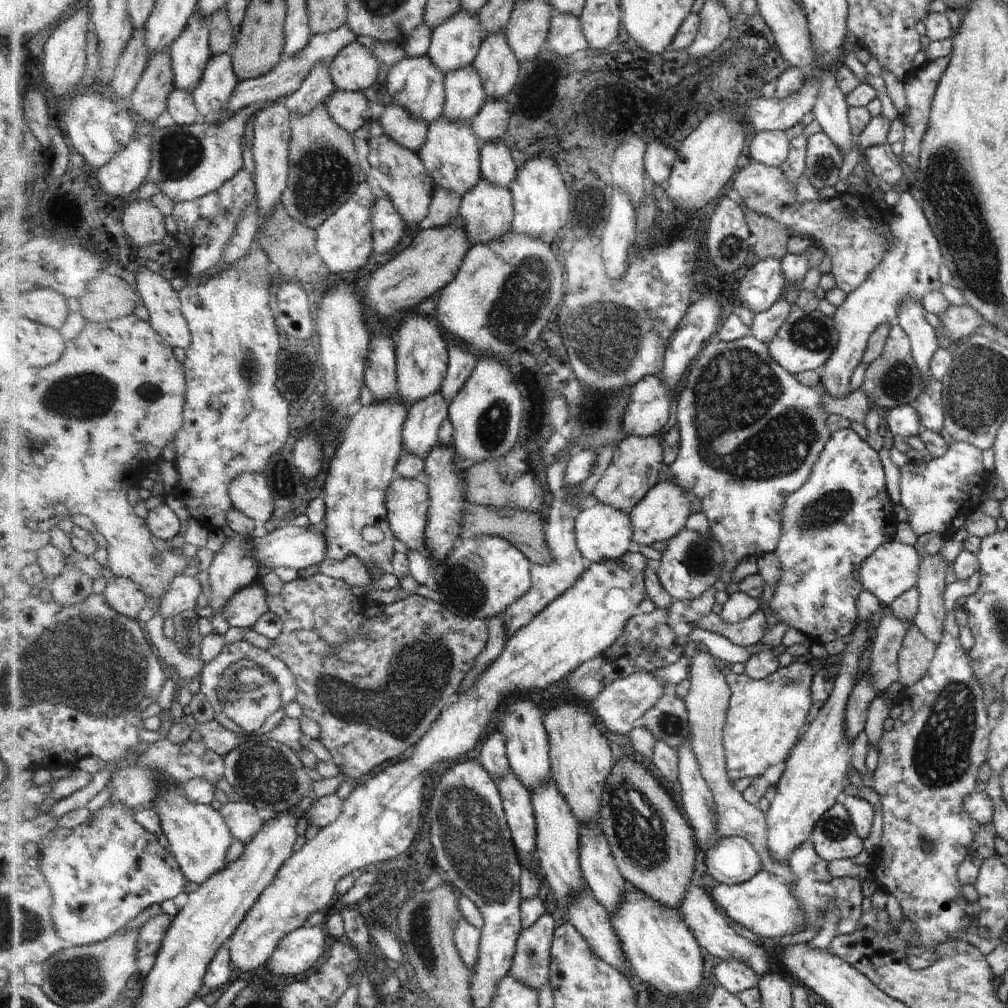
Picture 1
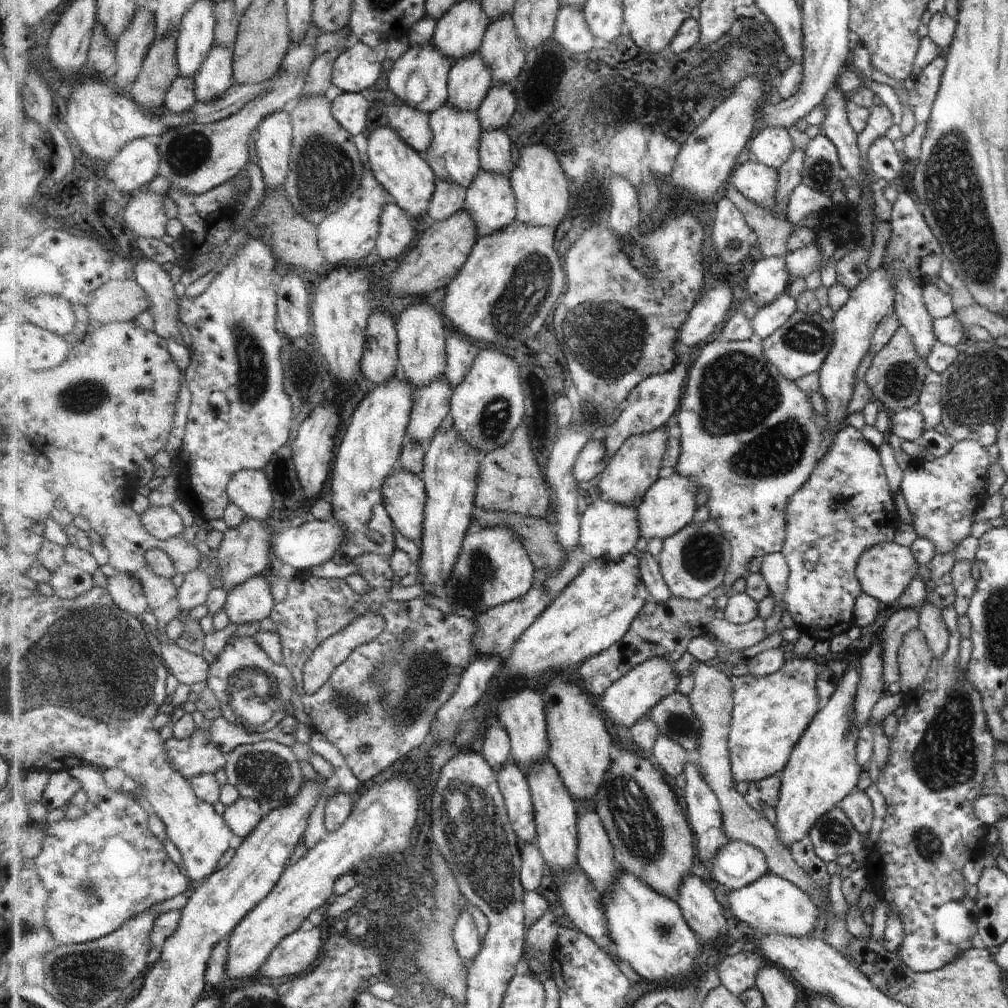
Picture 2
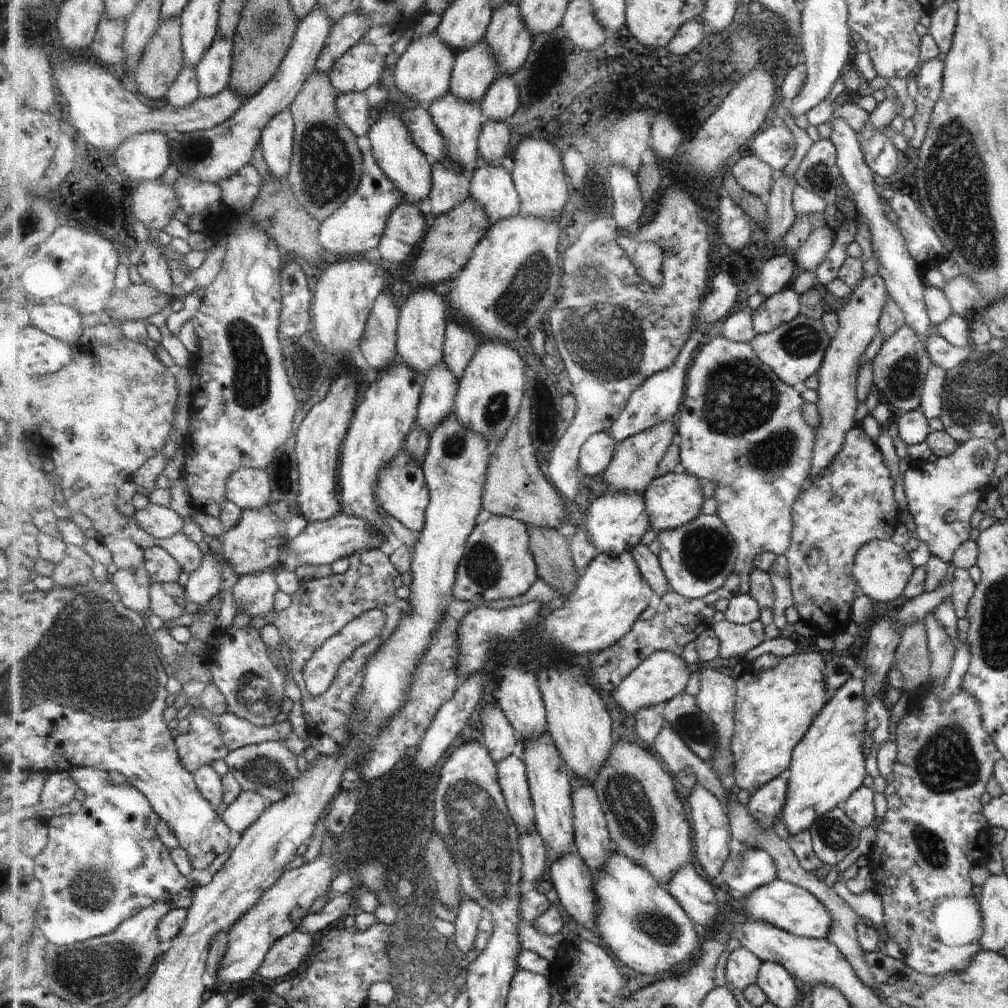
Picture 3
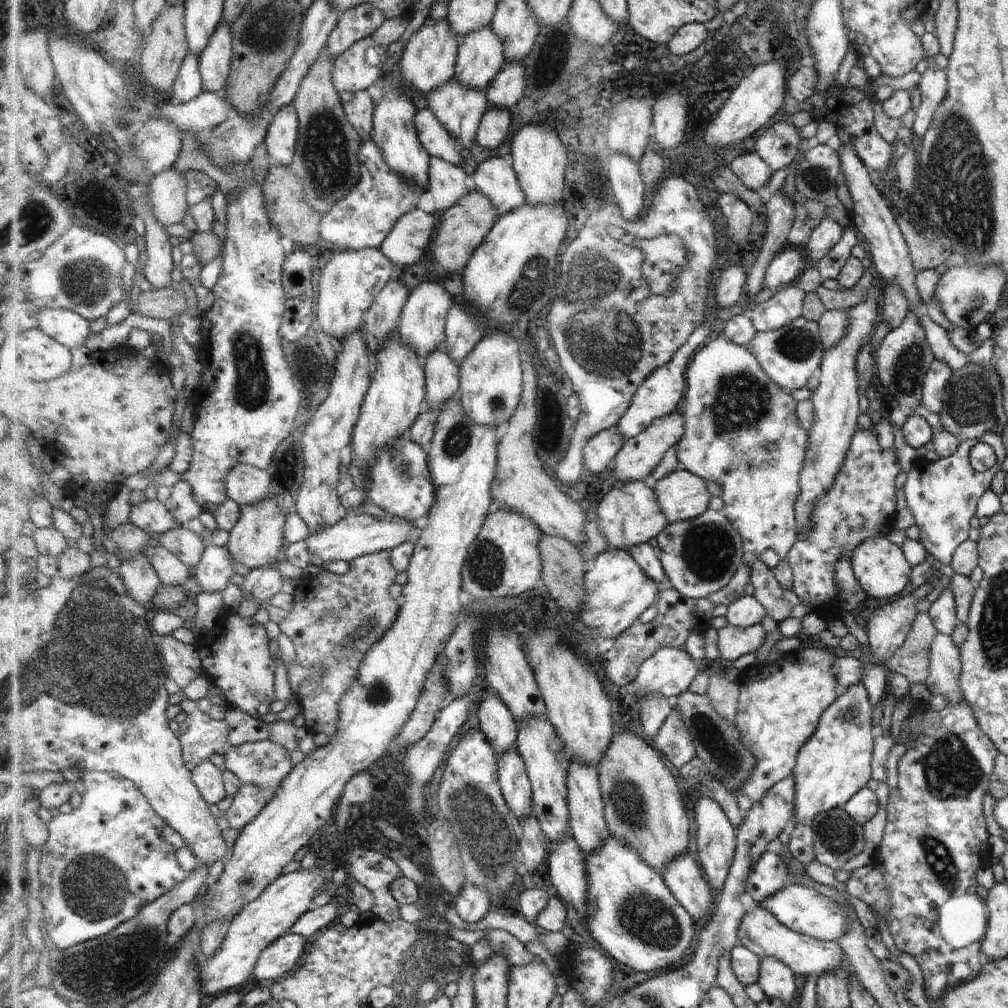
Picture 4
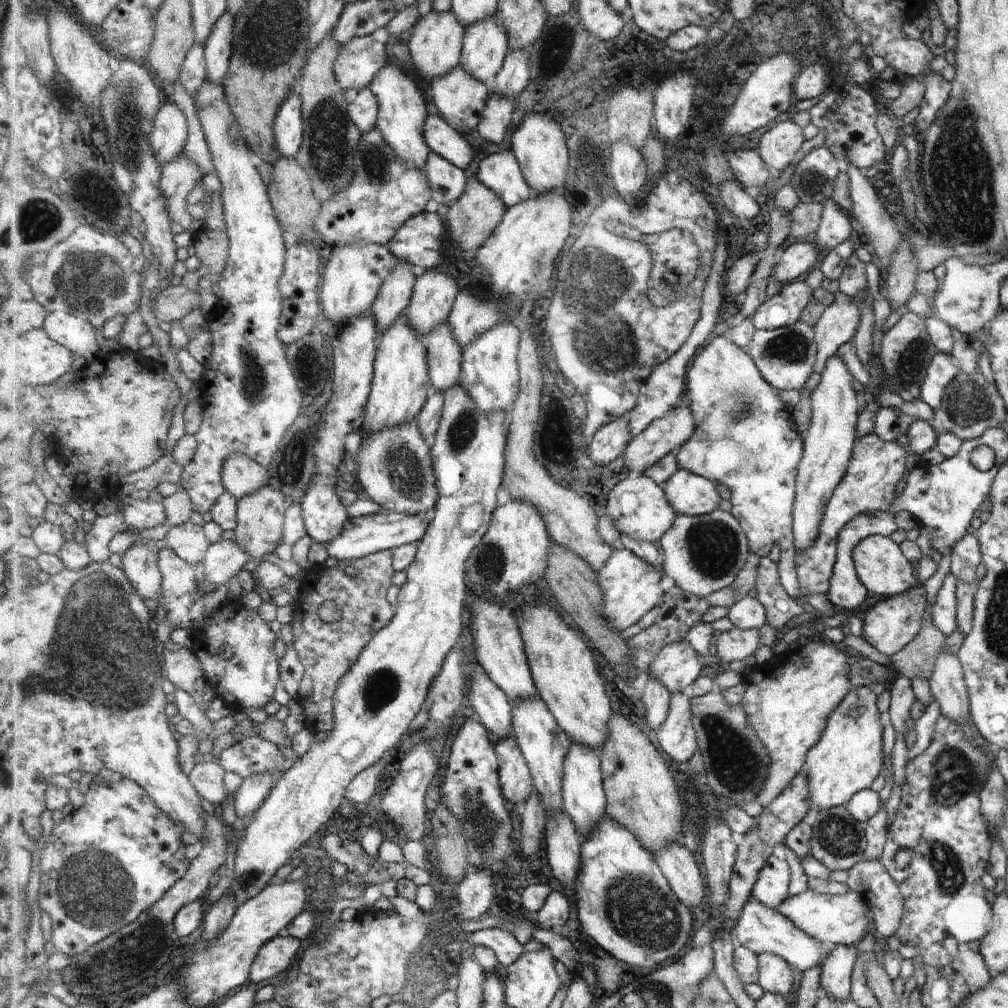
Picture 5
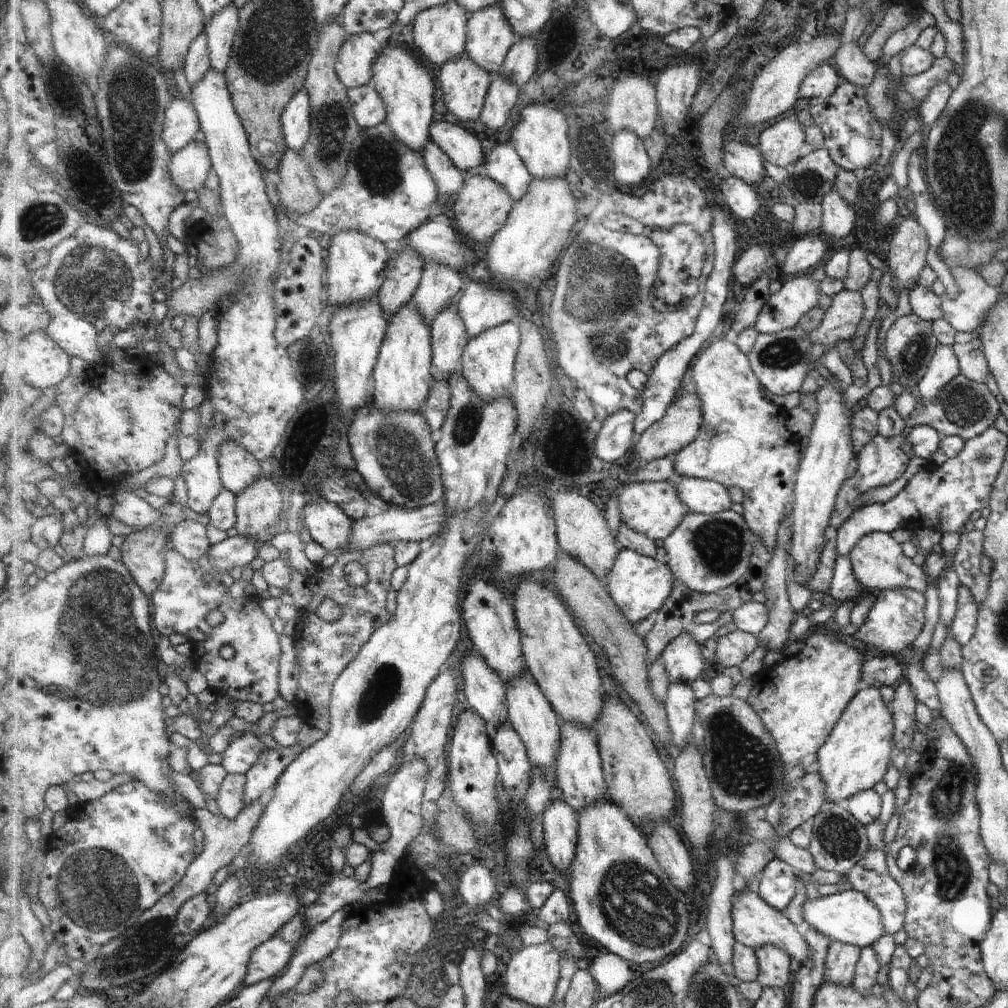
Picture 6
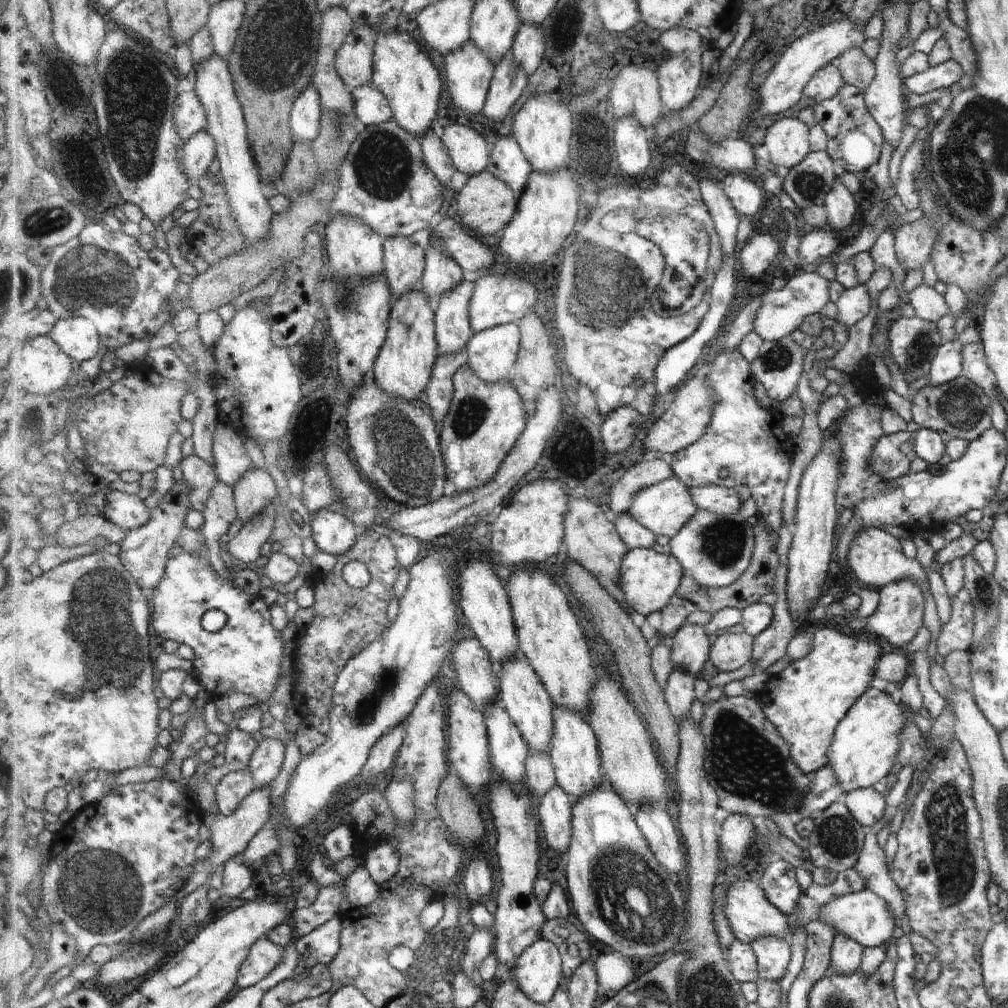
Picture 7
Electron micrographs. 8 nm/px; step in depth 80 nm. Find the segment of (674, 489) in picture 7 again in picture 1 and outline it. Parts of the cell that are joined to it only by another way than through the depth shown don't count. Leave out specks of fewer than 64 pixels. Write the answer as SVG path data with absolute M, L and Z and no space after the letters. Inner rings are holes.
M595 501L592 507L577 512L576 535L580 551L591 563L619 560L633 551L635 544L630 514L601 501Z

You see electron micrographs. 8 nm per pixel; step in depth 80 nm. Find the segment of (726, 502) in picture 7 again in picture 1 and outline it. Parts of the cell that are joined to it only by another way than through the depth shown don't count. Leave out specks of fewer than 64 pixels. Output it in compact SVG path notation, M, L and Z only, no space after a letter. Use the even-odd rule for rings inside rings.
M663 480L657 483L649 492L643 501L635 509L628 512L632 518L635 544L644 544L649 546L653 542L669 542L677 537L691 516L690 492L679 486L673 481Z

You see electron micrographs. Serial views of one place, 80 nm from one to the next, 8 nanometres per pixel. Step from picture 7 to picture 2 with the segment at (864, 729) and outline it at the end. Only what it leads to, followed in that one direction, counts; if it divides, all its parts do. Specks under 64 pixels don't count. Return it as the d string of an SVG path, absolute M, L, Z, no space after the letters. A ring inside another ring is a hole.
M851 666L845 668L844 675L835 685L829 700L818 710L812 718L811 724L804 730L801 740L793 749L786 769L782 772L782 789L780 799L775 806L776 829L782 843L787 846L795 845L801 838L807 836L809 829L825 813L828 813L836 804L848 796L851 788L857 784L859 772L863 771L855 761L855 744L859 727L856 724L855 698L859 687L860 676Z

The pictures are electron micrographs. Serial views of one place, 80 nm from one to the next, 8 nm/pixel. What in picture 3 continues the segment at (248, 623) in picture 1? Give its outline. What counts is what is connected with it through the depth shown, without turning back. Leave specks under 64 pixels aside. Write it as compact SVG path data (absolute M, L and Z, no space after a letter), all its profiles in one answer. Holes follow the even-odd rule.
M276 570L257 571L243 575L231 589L237 606L237 613L264 617L269 612L276 612L274 606L279 592Z

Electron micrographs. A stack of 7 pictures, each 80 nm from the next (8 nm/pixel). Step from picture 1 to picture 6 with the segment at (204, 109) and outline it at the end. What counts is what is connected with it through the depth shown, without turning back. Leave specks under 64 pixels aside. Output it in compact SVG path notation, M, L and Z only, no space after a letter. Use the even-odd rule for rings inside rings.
M231 4L221 14L217 14L206 26L206 36L209 44L211 68L225 74L229 62L232 62L233 46L240 26L240 8Z

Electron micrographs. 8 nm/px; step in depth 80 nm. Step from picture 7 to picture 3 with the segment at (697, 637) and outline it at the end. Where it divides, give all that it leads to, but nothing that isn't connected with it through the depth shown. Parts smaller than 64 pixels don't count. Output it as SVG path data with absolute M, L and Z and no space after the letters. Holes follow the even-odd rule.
M679 649L671 651L659 651L655 652L651 656L648 656L628 677L625 678L618 686L617 690L614 690L614 696L611 695L611 700L615 698L617 704L623 708L629 714L636 714L645 707L666 703L672 698L675 698L678 694L683 693L683 690L687 688L687 682L689 682L689 676L691 676L692 670L683 658L683 652Z

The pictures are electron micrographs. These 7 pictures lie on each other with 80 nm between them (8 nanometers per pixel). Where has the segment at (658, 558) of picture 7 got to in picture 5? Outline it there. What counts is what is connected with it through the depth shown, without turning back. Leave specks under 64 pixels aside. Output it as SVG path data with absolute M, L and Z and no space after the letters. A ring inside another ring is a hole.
M617 549L609 562L597 573L598 583L605 597L605 614L608 623L618 631L627 630L637 624L647 612L659 606L666 593L662 587L664 574L650 562L629 549Z

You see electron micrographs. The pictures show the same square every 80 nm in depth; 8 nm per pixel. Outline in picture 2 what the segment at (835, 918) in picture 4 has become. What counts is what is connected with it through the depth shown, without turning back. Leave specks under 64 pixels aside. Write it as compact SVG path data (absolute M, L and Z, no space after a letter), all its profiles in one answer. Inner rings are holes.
M773 873L738 891L729 890L727 894L729 909L738 920L761 933L775 932L792 937L807 937L813 932L819 910L811 902L805 891Z

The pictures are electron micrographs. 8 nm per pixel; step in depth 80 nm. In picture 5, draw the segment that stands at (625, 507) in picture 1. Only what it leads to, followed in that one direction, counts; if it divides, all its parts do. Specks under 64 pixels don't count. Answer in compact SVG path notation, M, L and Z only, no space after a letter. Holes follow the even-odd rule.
M686 399L681 406L669 410L662 419L655 420L651 426L647 427L647 430L634 437L621 457L623 465L631 475L643 474L656 462L665 458L669 453L676 453L686 442L689 442L693 434L696 433L696 426L696 418L693 416L693 411Z

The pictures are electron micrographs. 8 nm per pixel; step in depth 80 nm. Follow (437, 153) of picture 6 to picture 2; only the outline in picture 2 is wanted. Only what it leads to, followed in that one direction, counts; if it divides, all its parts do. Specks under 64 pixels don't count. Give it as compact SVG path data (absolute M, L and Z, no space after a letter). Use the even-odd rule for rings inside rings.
M439 177L436 180L436 189L427 213L435 221L442 221L463 209L466 198L467 189L462 184Z

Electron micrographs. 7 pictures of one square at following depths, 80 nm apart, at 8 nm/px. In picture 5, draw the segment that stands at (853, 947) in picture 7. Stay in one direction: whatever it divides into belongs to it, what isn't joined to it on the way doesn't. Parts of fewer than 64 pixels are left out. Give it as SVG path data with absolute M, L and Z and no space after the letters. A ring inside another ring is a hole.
M851 945L829 946L820 968L820 989L837 1001L850 996L852 967L856 951Z

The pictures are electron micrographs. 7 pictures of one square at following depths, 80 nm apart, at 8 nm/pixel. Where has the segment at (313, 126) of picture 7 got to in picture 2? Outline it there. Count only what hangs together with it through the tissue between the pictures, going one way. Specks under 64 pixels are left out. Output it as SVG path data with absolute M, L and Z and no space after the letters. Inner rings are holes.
M279 111L262 120L255 139L258 162L265 189L284 186L291 170L294 144L292 115Z

